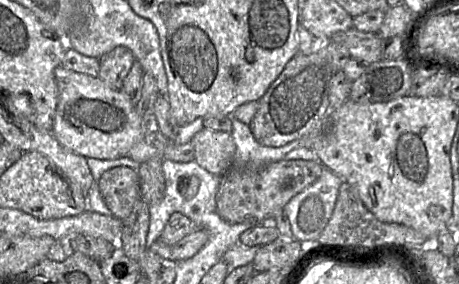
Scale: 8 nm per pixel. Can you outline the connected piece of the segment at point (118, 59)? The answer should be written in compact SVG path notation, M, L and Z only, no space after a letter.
M118 46L100 59L98 77L109 87L120 90L135 62L133 53L127 47Z

